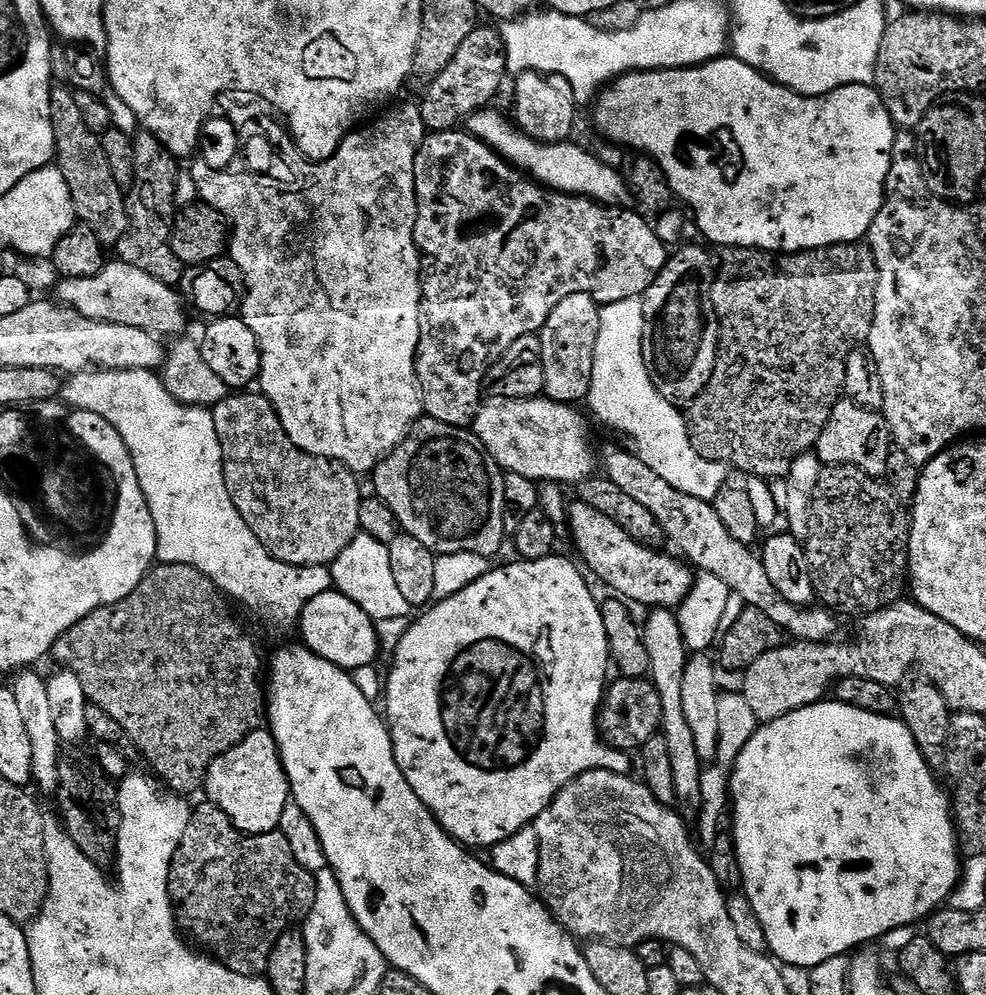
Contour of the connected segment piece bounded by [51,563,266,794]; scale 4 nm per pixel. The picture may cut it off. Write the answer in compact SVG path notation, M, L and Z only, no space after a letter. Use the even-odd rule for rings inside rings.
M157 563L136 589L126 598L122 598L122 602L94 610L77 622L70 631L62 634L52 647L51 655L57 656L64 663L61 665L82 682L82 690L88 696L88 703L106 710L106 714L110 714L110 718L114 718L114 722L118 722L118 726L126 730L133 745L144 751L149 766L153 768L151 771L176 794L199 793L204 787L204 780L208 777L212 763L222 754L226 754L226 750L238 746L238 742L245 740L251 732L261 731L266 724L266 692L262 687L262 676L260 680L260 648L256 645L255 638L236 621L236 616L228 609L227 603L229 601L216 587L216 583L206 574L194 570L194 566Z

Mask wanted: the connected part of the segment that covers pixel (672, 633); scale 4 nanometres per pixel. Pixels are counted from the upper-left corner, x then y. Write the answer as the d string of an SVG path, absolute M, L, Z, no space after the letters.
M653 609L648 615L650 616L642 624L643 641L646 643L647 653L650 655L650 679L662 700L661 733L666 738L666 746L669 747L677 803L683 811L698 812L702 802L701 778L704 762L698 758L698 750L694 745L694 734L691 733L690 726L687 725L682 701L683 675L690 654L684 645L681 626L678 624L675 611Z

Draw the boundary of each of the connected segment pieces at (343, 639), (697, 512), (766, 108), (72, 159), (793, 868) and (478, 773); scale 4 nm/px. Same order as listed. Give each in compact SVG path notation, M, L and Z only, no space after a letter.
M335 590L320 592L309 604L307 601L301 607L298 621L298 632L304 635L304 640L302 640L303 647L316 656L326 658L326 662L345 670L367 668L377 663L375 661L376 651L380 648L380 640L376 637L376 628L377 625L368 617L366 610L362 610L362 606L358 606L358 602L350 602L350 598L346 598L341 592Z
M612 448L605 456L603 453L603 475L610 482L614 482L618 490L623 490L630 498L634 498L634 502L646 506L646 510L654 514L665 537L670 544L672 540L673 546L677 548L675 551L693 569L722 578L722 582L726 582L737 601L745 600L743 603L747 607L762 610L762 614L766 614L770 622L778 622L778 626L782 626L782 630L787 632L793 641L805 640L822 644L835 637L832 635L836 632L837 617L823 606L799 608L794 606L794 602L786 602L786 598L778 594L774 582L770 582L766 566L759 555L755 551L752 553L753 549L749 545L738 542L738 538L733 538L730 530L726 530L722 518L718 518L715 503L702 498L690 498L690 494L674 490L674 486L670 486L666 478L654 474L654 470L650 470L650 466L646 466L646 462L642 462L642 458L637 456L635 451L627 451Z
M721 58L718 60L709 60L707 64L698 64L694 68L659 68L653 72L626 72L622 76L617 76L611 84L603 89L602 94L597 95L594 101L594 109L592 120L596 123L596 128L608 140L613 140L616 144L625 144L628 148L637 148L637 153L650 156L658 162L658 166L662 166L662 170L666 174L666 178L670 182L675 199L677 201L685 200L692 207L692 212L696 215L696 224L700 227L700 232L709 240L707 243L720 244L721 249L725 248L761 248L763 252L774 252L777 254L787 254L789 252L809 252L815 248L825 248L826 246L834 246L835 244L855 244L863 241L867 237L868 231L872 228L874 218L878 214L878 210L884 204L884 193L888 186L888 175L890 174L890 166L892 165L892 147L896 141L896 133L898 131L895 124L892 123L890 114L886 110L886 106L882 102L880 93L875 87L867 84L847 84L841 88L836 88L830 94L825 96L803 96L794 90L790 90L786 86L776 83L775 80L764 75L757 68L751 68L746 62L735 58Z
M53 87L50 94L50 118L54 122L54 142L56 143L55 167L62 170L62 178L66 178L66 186L70 186L70 198L74 202L77 221L90 226L90 230L98 234L98 238L105 246L119 245L122 234L126 234L128 229L128 201L125 189L120 188L118 182L114 182L110 161L106 158L106 150L100 141L101 135L90 130L90 126L86 126L86 122L83 121L76 101L76 92L71 87L63 87Z
M825 698L819 704L811 704L802 710L794 710L790 714L786 714L777 720L770 720L759 725L756 733L745 744L745 748L740 756L736 758L735 767L732 769L731 776L731 807L736 808L736 832L734 831L734 839L736 842L736 853L738 854L738 862L742 866L742 878L744 879L743 895L747 896L750 906L754 906L754 914L758 914L758 918L764 927L764 943L767 951L781 965L793 964L796 968L804 968L810 970L814 966L818 966L818 962L826 962L826 958L834 958L835 956L848 956L853 950L859 949L861 946L868 946L871 940L876 940L879 936L884 936L887 932L892 932L895 928L904 928L907 924L916 924L927 921L928 917L934 912L939 912L941 908L949 903L950 897L956 890L956 884L960 880L962 873L962 847L958 839L956 830L956 821L952 814L952 801L949 793L946 791L945 785L936 781L937 773L928 764L928 759L924 757L920 751L920 745L917 744L914 734L904 725L903 719L897 718L895 715L879 716L878 714L870 714L866 710L858 710L849 704L841 704L835 698Z
M560 554L537 560L517 559L515 563L504 564L501 568L493 567L482 578L478 578L478 582L470 582L466 590L445 600L436 600L427 610L421 611L407 625L409 628L396 648L396 657L392 660L388 676L386 672L386 723L392 734L394 758L406 782L410 782L410 790L418 794L418 798L432 812L432 817L456 843L472 850L490 850L498 842L506 842L506 838L518 834L518 830L535 825L542 810L546 810L546 806L552 804L552 799L566 785L574 782L574 778L599 768L627 776L634 768L634 760L629 753L609 748L600 735L598 713L606 695L608 668L610 672L608 635L606 626L602 626L600 600L588 589L584 581L585 573L579 567L576 569L570 561L563 560Z

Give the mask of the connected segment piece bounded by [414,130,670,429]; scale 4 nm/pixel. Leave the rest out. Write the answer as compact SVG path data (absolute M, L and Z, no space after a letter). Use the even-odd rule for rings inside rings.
M467 130L434 132L425 135L422 146L414 162L416 175L416 248L422 257L422 283L420 286L420 341L416 351L416 381L420 384L420 396L424 400L424 412L446 426L471 429L476 422L476 415L482 403L485 391L484 379L488 371L518 342L523 336L535 336L546 326L546 318L554 314L554 306L570 294L590 294L596 303L603 306L635 300L643 297L644 291L658 278L666 266L670 255L669 245L656 233L655 227L639 211L628 206L609 206L600 204L585 196L572 196L568 192L554 192L551 188L541 187L530 176L524 175L518 168L513 168L502 159L489 144L472 135Z

